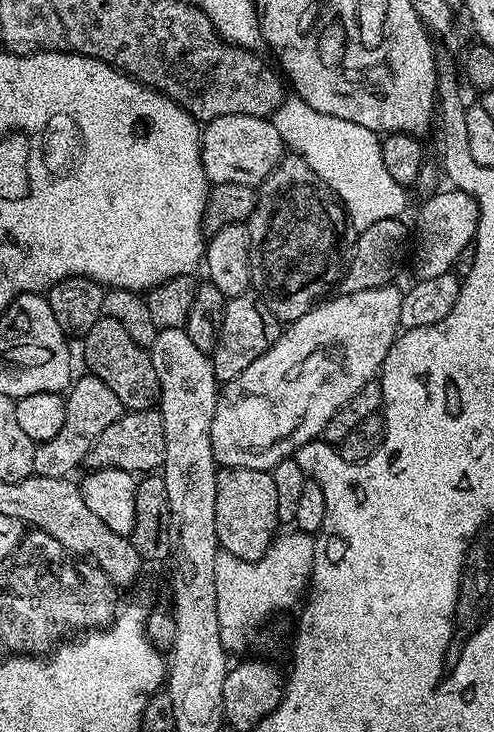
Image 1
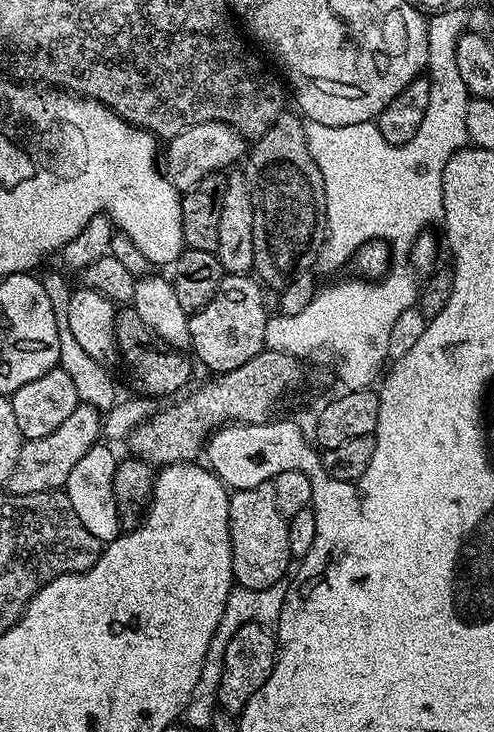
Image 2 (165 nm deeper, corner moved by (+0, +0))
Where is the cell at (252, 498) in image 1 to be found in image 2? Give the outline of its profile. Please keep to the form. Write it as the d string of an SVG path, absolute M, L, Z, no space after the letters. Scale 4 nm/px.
M266 482L250 490L235 490L229 495L228 509L233 581L239 587L250 590L266 590L281 583L289 575L288 563L293 563L294 557L290 550L288 522L278 510L274 486L271 482Z

